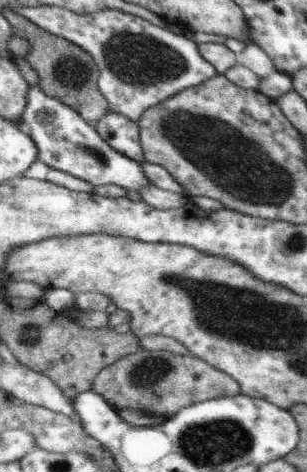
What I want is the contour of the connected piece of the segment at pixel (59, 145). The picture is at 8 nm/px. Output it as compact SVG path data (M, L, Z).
M32 86L28 105L21 123L36 141L44 164L62 172L71 172L92 186L116 185L127 191L140 191L150 185L141 162L113 149L79 111L71 105L52 98L41 87Z

